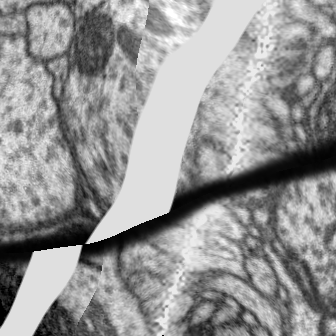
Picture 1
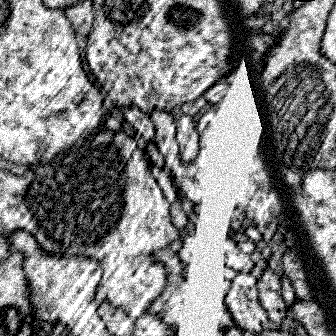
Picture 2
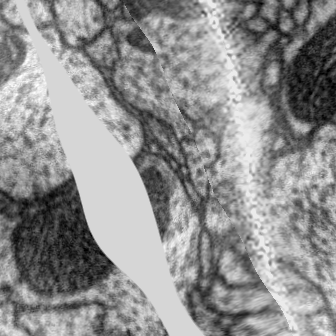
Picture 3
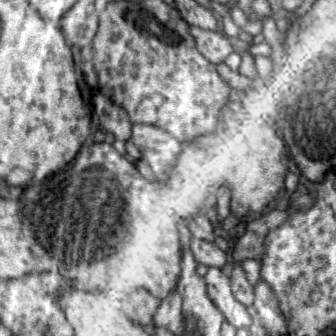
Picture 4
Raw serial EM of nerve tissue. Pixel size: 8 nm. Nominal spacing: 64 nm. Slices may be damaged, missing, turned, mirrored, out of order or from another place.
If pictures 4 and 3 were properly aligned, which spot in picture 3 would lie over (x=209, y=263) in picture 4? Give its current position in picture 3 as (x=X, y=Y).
(x=244, y=311)

